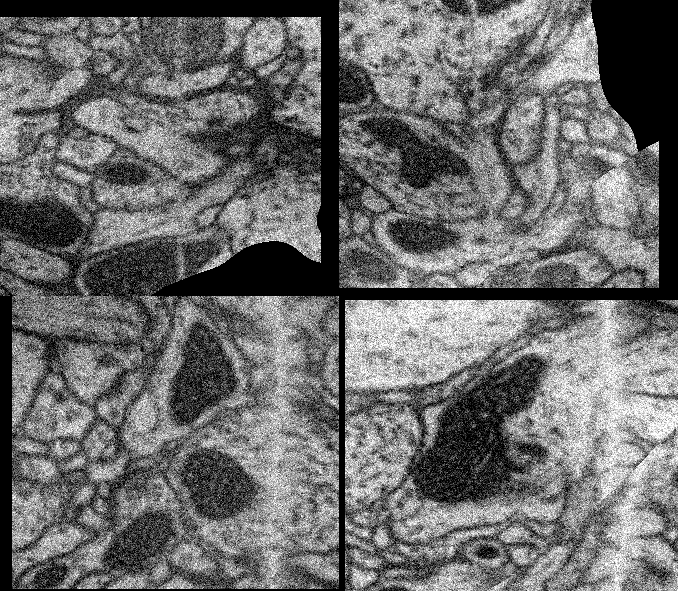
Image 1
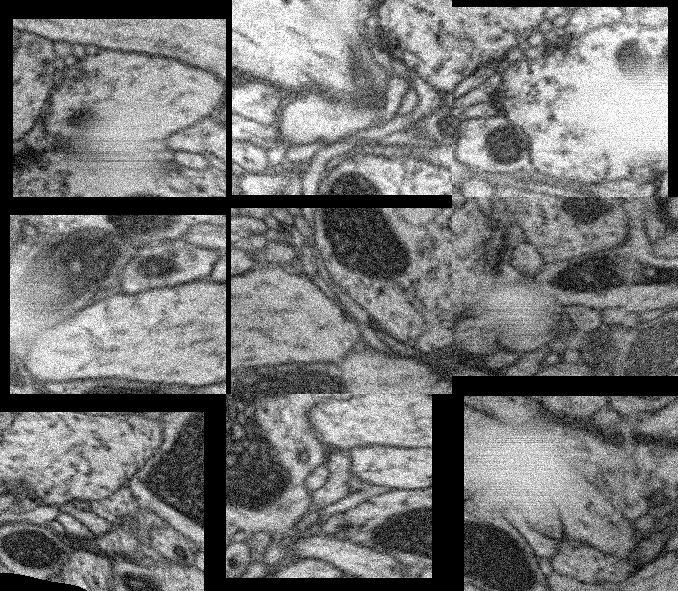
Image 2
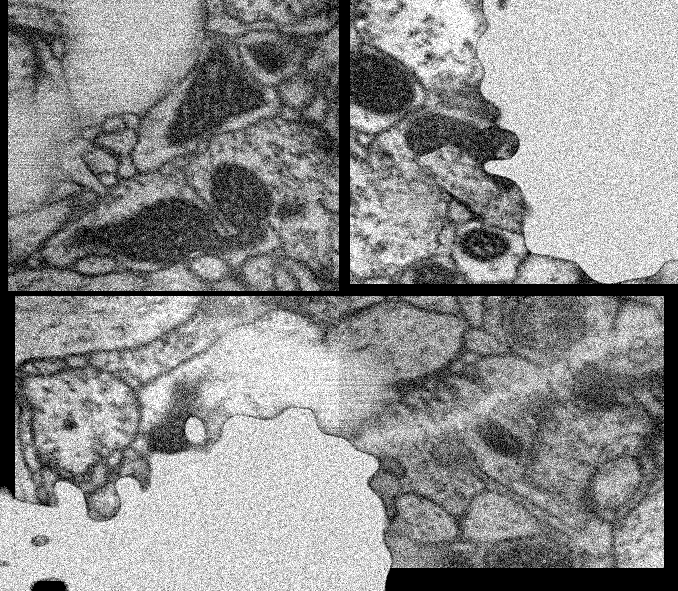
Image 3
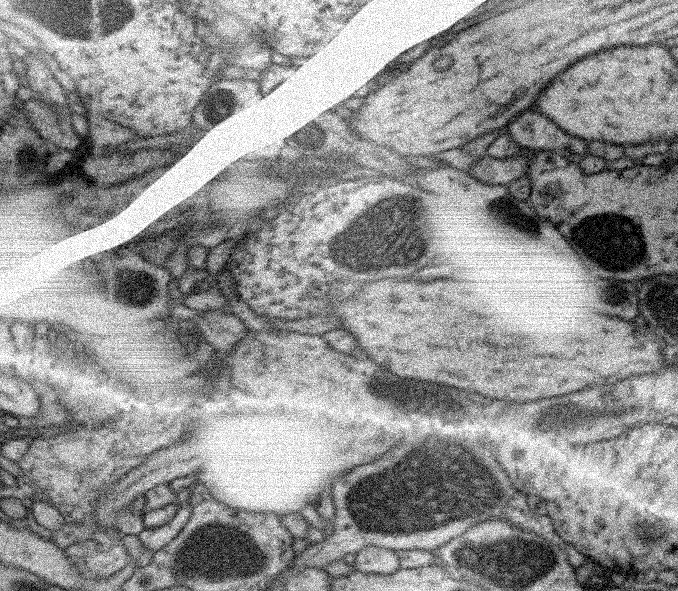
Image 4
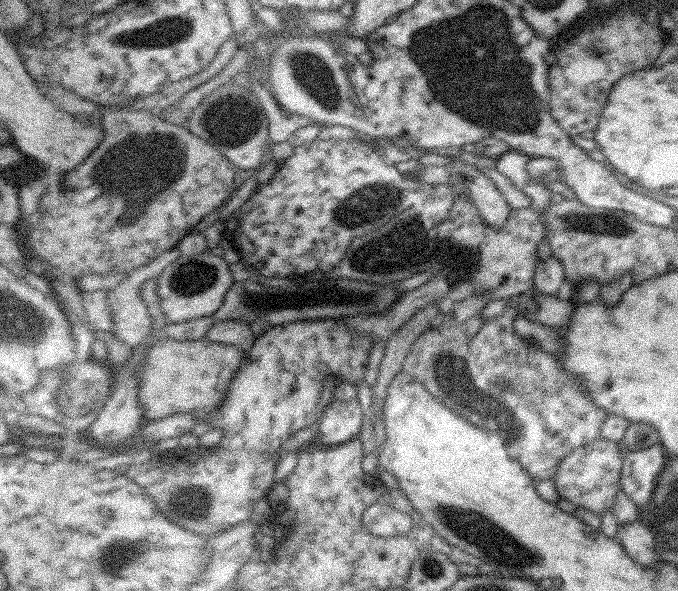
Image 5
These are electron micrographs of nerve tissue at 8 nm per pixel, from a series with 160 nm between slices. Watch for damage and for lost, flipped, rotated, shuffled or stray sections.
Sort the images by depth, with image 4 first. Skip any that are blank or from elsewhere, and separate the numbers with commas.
4, 2, 1, 3, 5

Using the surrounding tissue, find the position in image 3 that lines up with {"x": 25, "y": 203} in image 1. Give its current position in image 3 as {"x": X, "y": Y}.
{"x": 428, "y": 461}

